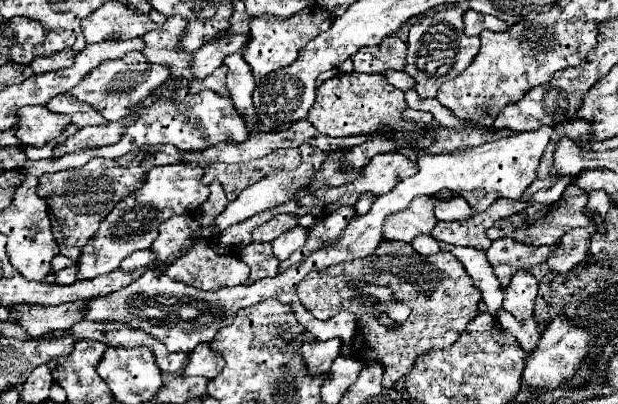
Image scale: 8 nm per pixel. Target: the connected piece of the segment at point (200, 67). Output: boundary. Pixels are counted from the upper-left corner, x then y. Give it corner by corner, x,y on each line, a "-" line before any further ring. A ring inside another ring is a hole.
233,35
233,39
219,39
217,43
207,43
199,51
195,51
195,59
191,65
191,71
195,79
203,79
209,73
213,73
225,55
231,55
239,51
249,41
249,35

